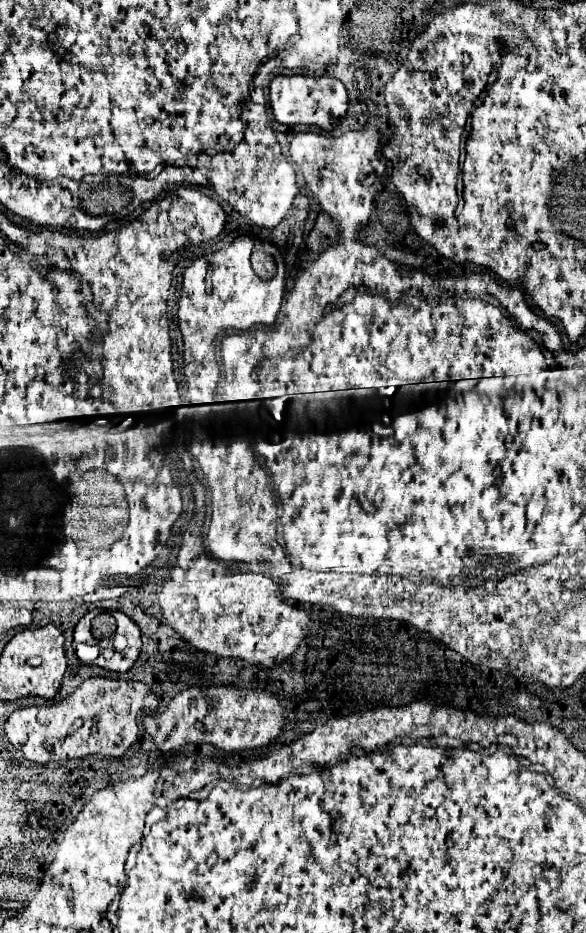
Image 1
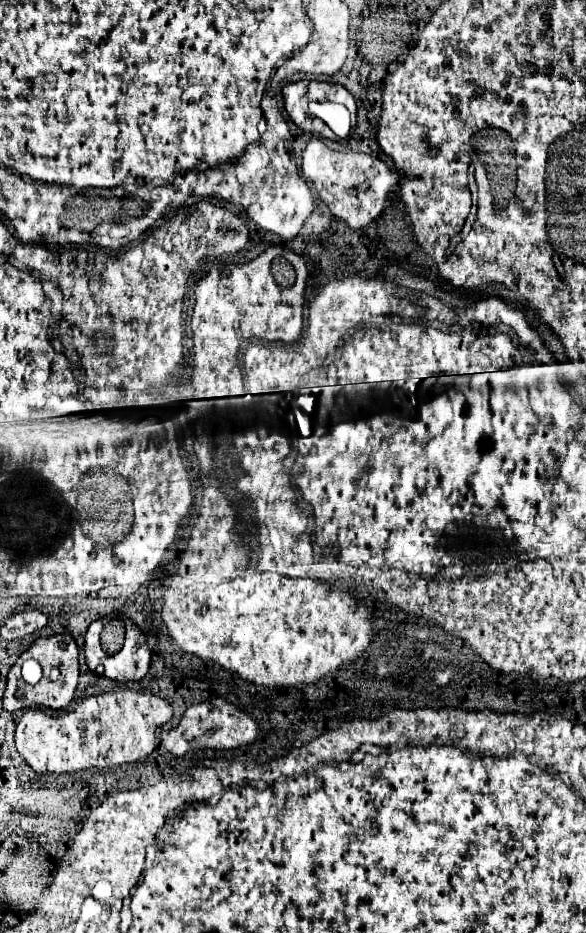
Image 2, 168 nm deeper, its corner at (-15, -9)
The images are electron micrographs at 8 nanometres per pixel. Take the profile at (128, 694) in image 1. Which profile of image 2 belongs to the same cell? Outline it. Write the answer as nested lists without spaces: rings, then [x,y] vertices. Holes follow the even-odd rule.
[[[120,688],[85,698],[75,710],[65,710],[55,716],[43,710],[27,710],[17,724],[15,746],[39,774],[79,772],[91,766],[121,766],[147,758],[155,750],[155,730],[169,722],[172,716],[172,707],[165,700]]]

